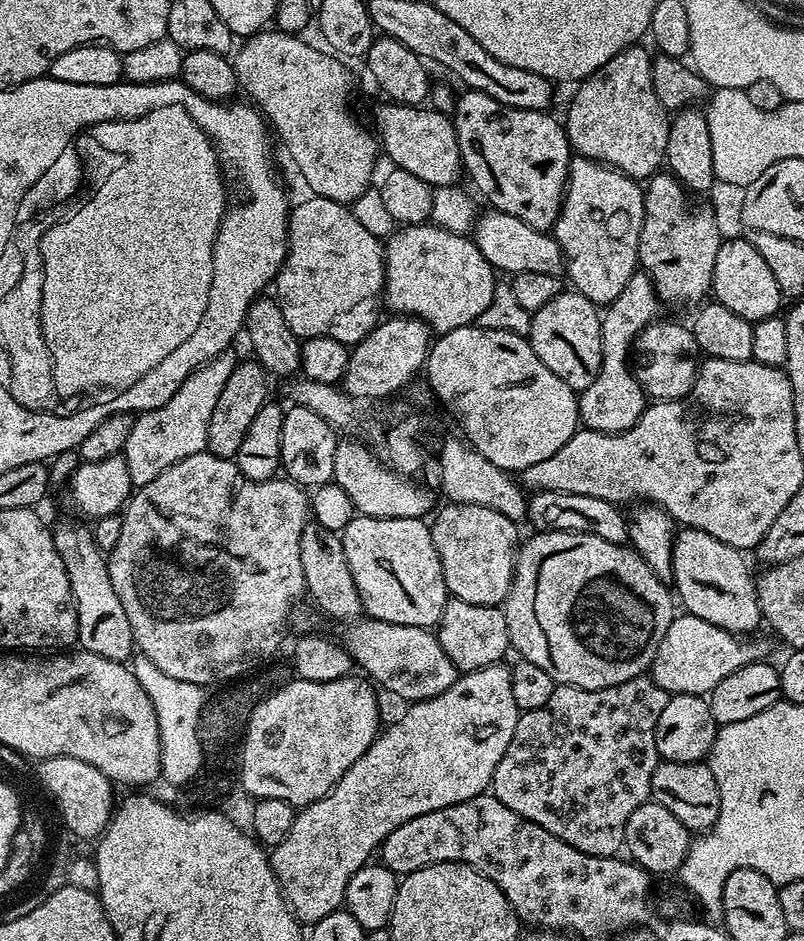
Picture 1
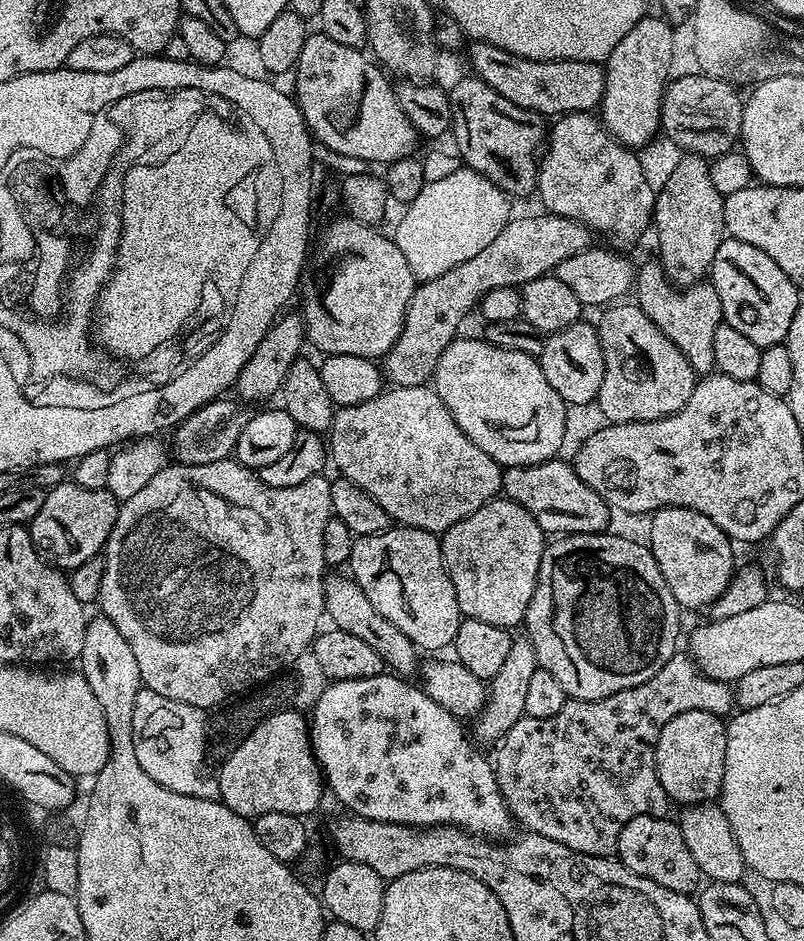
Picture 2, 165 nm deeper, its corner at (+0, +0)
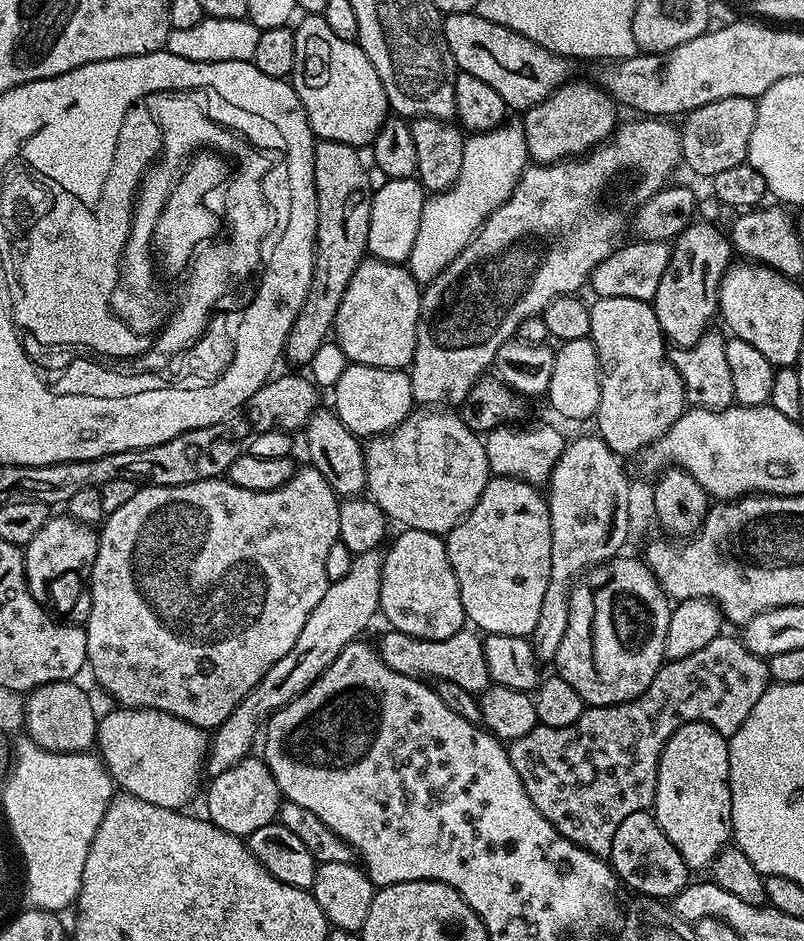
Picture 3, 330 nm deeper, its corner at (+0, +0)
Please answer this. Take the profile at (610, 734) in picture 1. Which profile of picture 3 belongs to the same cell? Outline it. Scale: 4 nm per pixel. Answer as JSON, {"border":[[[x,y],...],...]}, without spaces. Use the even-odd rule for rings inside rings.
{"border":[[[727,634],[706,642],[702,650],[694,650],[690,658],[668,660],[654,674],[654,682],[637,700],[627,700],[624,704],[611,704],[594,708],[585,707],[582,718],[570,726],[555,728],[537,723],[530,734],[511,741],[507,745],[508,757],[522,778],[530,802],[562,835],[582,846],[587,852],[605,858],[610,854],[614,842],[614,830],[622,826],[630,814],[649,811],[656,802],[656,775],[660,765],[660,755],[666,742],[689,720],[700,720],[710,724],[718,734],[730,738],[746,722],[750,710],[758,703],[758,698],[770,687],[768,660],[754,654],[743,639]]]}

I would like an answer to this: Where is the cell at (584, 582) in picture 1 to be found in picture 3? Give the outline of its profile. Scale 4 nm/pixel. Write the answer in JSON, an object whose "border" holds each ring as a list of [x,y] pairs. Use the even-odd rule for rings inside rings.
{"border":[[[621,554],[613,556],[611,560],[606,560],[602,564],[589,568],[573,583],[572,593],[570,594],[570,622],[566,622],[566,638],[562,638],[562,646],[558,646],[558,654],[554,661],[555,671],[566,682],[570,682],[570,686],[574,686],[574,690],[578,690],[578,694],[582,694],[585,705],[601,708],[602,706],[610,706],[611,704],[624,704],[627,700],[637,700],[645,690],[650,686],[650,682],[654,682],[654,674],[658,674],[658,670],[666,663],[664,650],[666,648],[666,629],[670,626],[670,614],[673,605],[670,603],[668,596],[662,590],[662,586],[657,582],[652,569],[648,567],[643,559],[635,560],[632,556]]]}

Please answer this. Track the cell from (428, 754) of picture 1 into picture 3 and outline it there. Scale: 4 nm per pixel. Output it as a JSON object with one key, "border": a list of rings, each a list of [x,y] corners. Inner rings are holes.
{"border":[[[591,434],[592,436],[580,436],[577,440],[569,439],[564,445],[560,459],[556,461],[554,470],[552,471],[552,479],[546,485],[546,499],[548,509],[550,510],[550,582],[546,586],[546,595],[542,598],[542,610],[538,610],[538,626],[532,631],[531,641],[532,647],[536,649],[536,659],[541,662],[555,661],[558,654],[558,646],[562,646],[562,638],[566,638],[566,622],[570,622],[570,594],[574,581],[581,574],[588,571],[589,568],[594,568],[598,564],[604,563],[606,560],[611,560],[613,556],[621,555],[623,546],[627,540],[630,540],[627,520],[627,490],[630,483],[630,476],[624,473],[621,457],[617,456],[614,450],[610,450],[610,446],[606,446],[606,442],[601,440],[599,435]]]}

